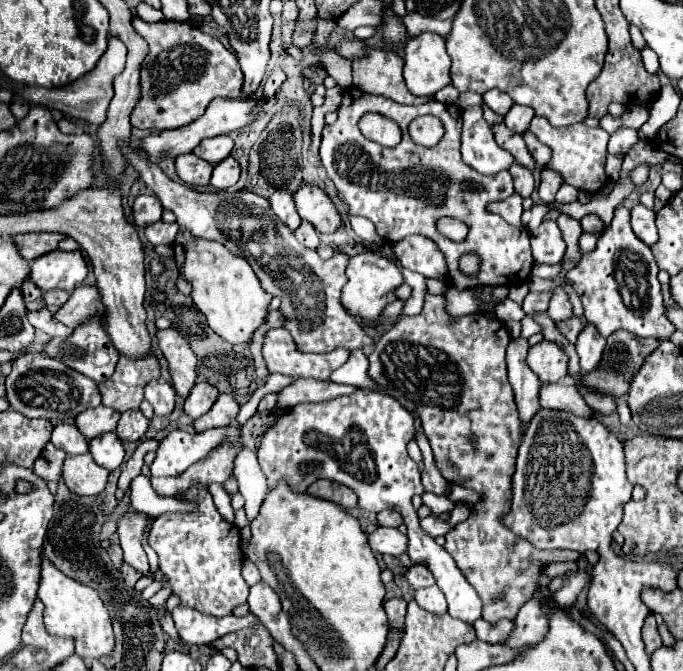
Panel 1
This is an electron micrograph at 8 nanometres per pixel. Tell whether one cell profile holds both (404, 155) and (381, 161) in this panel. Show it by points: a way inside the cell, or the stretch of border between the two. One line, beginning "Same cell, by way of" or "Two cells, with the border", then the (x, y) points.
Same cell, by way of (405, 161)

